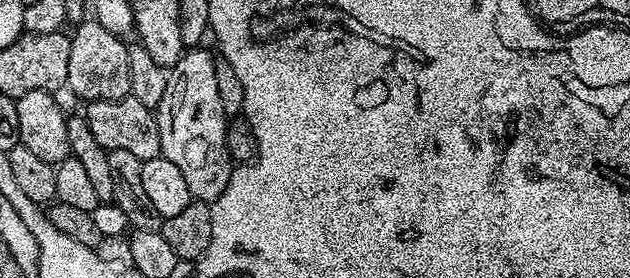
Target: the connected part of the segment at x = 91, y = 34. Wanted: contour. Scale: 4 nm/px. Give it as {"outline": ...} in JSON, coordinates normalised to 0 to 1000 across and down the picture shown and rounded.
{"outline":[[[132,72],[110,126],[108,288],[105,309],[132,371],[152,360],[190,360],[206,349],[210,270],[203,259],[206,165],[194,155],[162,72]]]}

